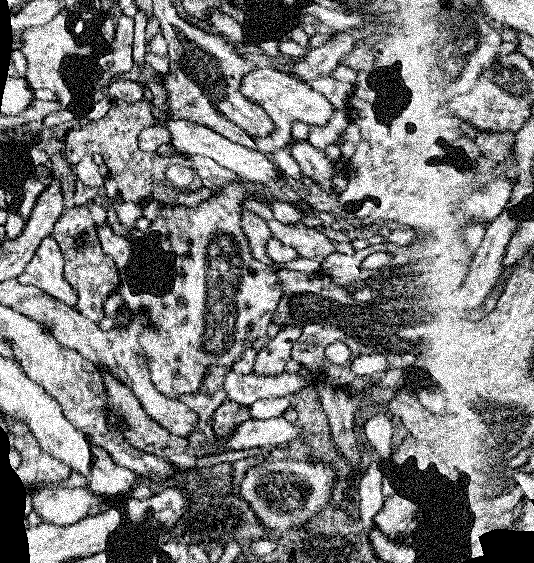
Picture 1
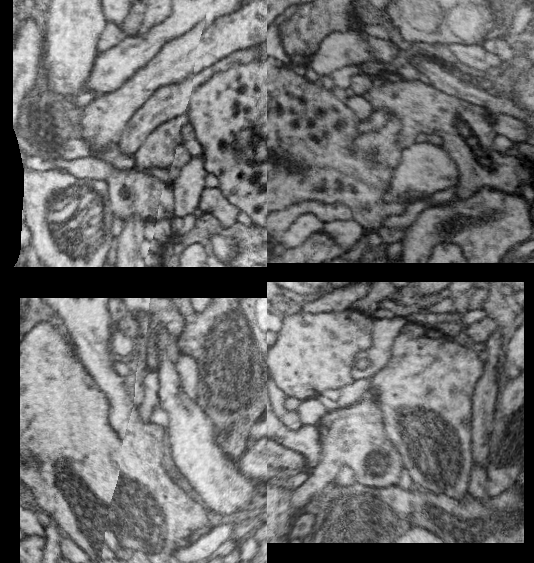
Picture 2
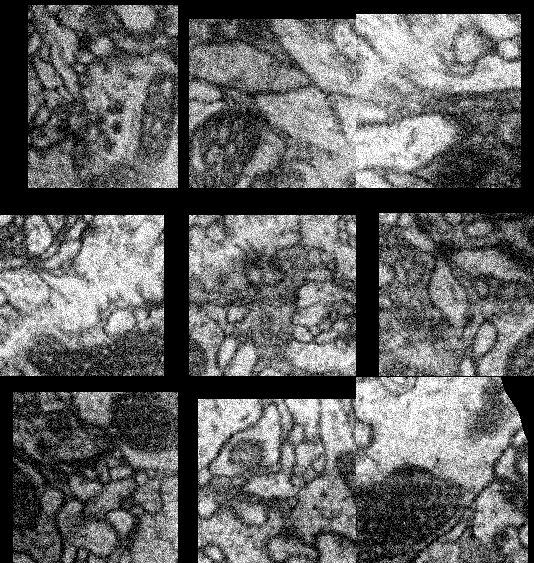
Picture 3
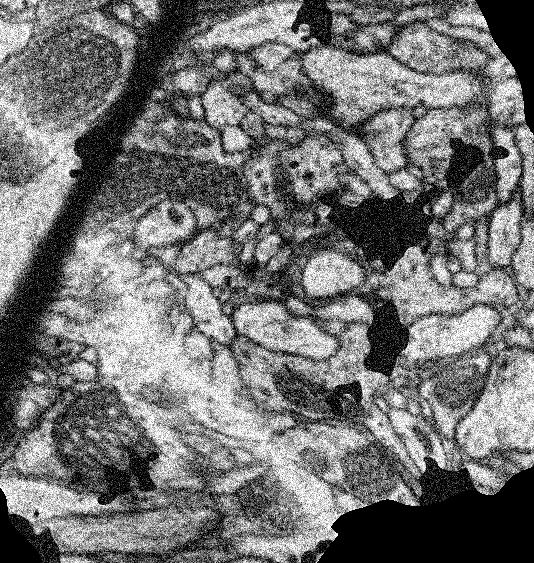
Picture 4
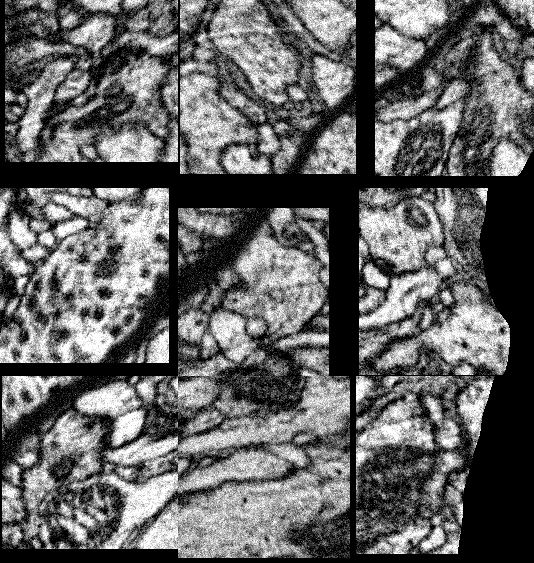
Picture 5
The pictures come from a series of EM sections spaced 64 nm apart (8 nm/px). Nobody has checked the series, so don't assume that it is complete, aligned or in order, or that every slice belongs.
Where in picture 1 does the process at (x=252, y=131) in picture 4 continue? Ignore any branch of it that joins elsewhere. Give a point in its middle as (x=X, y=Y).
(x=244, y=365)

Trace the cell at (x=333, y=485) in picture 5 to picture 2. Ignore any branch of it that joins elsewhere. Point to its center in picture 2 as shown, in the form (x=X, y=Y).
(x=46, y=422)

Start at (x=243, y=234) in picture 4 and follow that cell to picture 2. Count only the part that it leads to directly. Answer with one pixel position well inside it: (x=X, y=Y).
(x=304, y=226)

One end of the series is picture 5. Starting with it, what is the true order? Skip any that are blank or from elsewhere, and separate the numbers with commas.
5, 2, 1, 3, 4

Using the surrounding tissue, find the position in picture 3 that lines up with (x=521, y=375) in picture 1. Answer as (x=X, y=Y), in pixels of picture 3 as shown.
(x=447, y=452)

